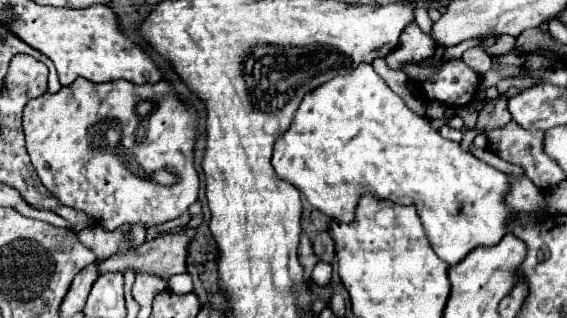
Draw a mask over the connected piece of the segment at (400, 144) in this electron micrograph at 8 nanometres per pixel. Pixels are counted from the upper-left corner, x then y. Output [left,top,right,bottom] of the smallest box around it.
[273,64,515,266]

